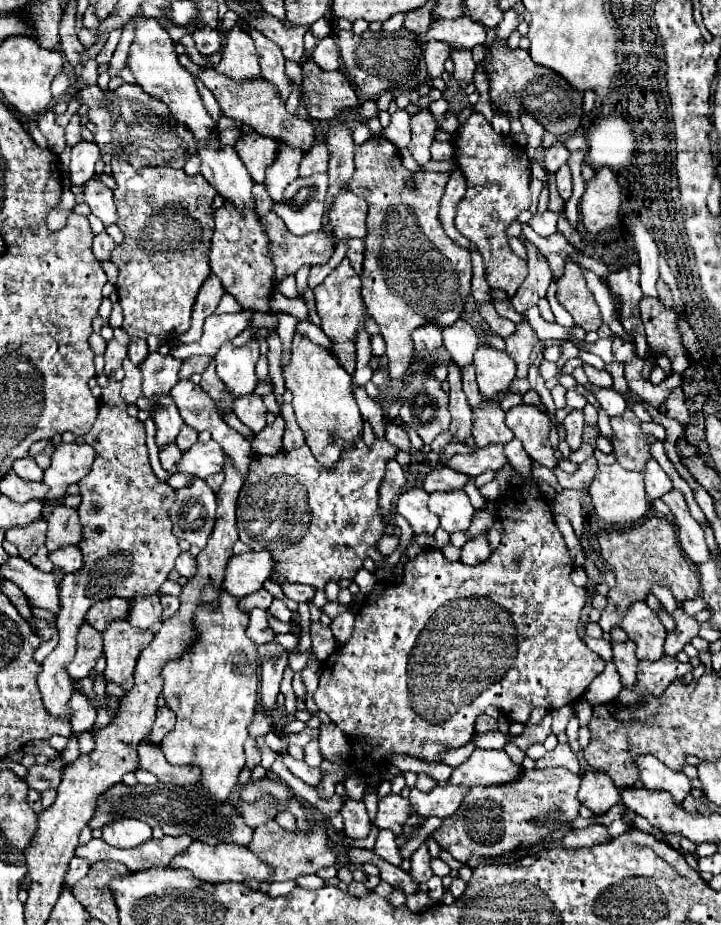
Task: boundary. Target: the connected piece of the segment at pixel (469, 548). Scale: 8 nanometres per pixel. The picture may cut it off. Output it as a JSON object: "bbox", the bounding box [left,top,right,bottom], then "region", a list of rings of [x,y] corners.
{"bbox":[460,533,492,565],"region":[[[480,533],[480,535],[476,535],[474,539],[470,539],[462,547],[460,561],[466,563],[466,565],[478,565],[478,563],[484,563],[490,557],[490,553],[492,553],[492,549],[488,545],[488,535]]]}

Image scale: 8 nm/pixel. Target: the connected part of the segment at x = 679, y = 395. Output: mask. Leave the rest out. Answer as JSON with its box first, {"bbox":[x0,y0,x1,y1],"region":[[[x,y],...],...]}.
{"bbox":[666,387,690,423],"region":[[[680,387],[670,393],[670,397],[666,399],[666,407],[668,407],[668,411],[666,411],[668,417],[678,419],[678,421],[682,421],[682,423],[688,423],[690,415],[688,415],[688,409],[686,409],[686,405],[684,405],[684,393],[682,393]]]}

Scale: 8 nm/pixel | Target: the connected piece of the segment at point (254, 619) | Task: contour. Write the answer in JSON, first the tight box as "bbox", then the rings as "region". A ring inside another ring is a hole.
{"bbox":[246,609,274,645],"region":[[[264,609],[250,611],[250,625],[248,625],[246,633],[256,645],[264,645],[264,643],[274,641],[274,631],[268,625],[268,613]]]}

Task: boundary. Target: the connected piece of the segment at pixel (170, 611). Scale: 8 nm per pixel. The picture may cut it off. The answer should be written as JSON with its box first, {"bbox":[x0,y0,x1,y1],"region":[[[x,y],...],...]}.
{"bbox":[160,595,180,621],"region":[[[172,595],[160,597],[160,599],[162,599],[162,607],[164,607],[164,611],[162,611],[162,621],[164,621],[164,619],[172,617],[172,615],[178,611],[178,607],[180,607],[180,601],[178,601],[178,597],[172,597]]]}

